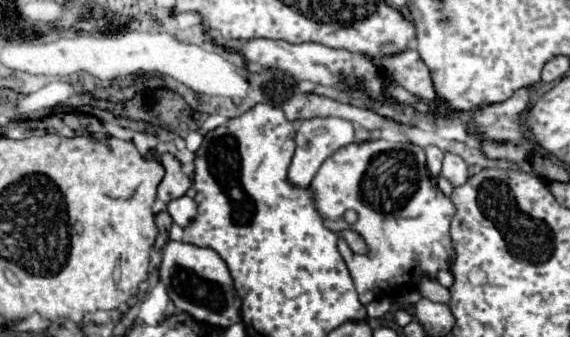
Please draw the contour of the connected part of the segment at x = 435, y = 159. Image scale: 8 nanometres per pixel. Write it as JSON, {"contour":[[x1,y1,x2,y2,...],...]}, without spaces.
{"contour":[[428,146,426,150,426,164,428,164,428,170,432,174,432,178,438,178,440,176,440,168,442,168,442,158,444,158,444,152,436,146]]}

